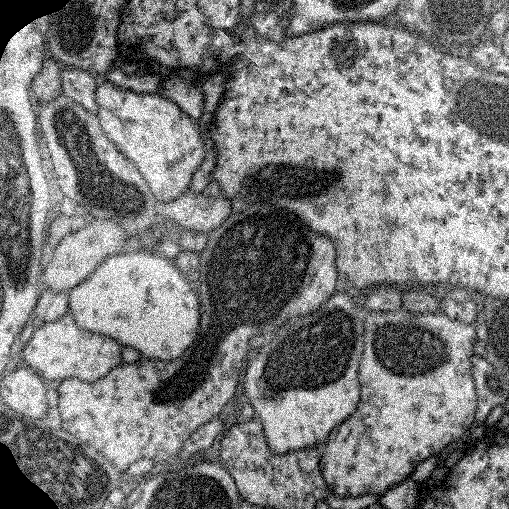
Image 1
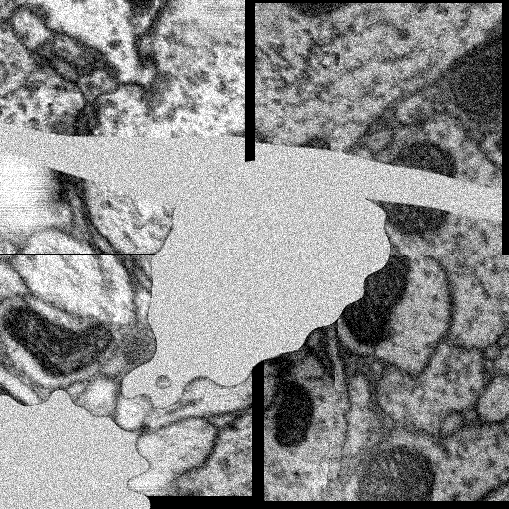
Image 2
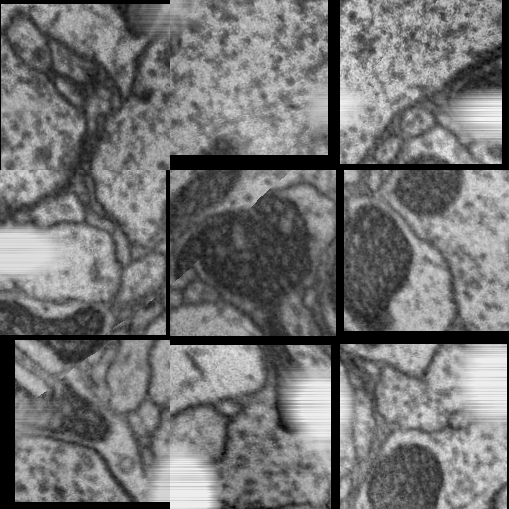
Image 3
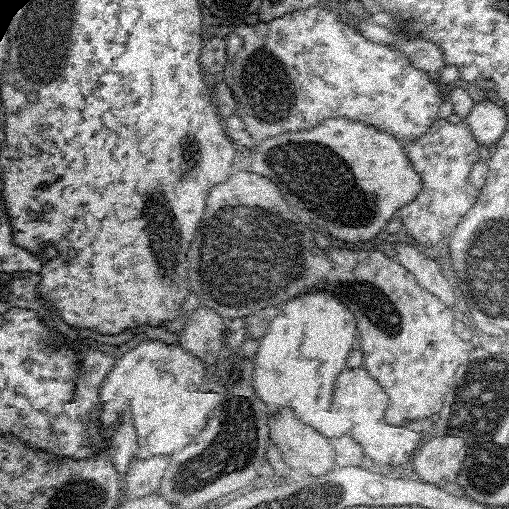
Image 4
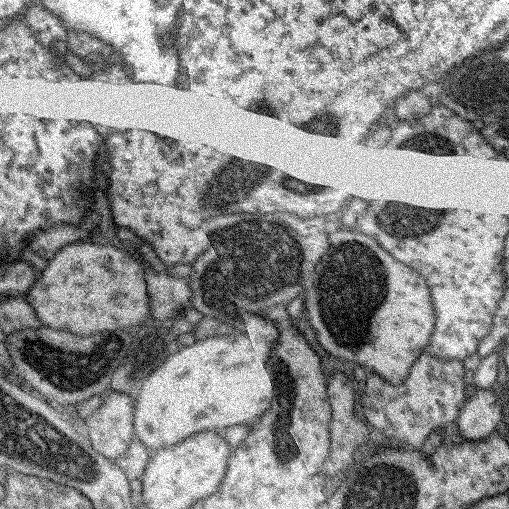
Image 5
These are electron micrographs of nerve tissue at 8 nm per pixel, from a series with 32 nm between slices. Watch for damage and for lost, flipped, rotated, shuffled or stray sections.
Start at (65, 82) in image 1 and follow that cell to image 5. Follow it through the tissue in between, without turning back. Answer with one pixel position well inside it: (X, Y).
(11, 314)

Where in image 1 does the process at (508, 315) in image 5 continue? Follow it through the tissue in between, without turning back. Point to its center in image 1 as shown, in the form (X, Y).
(404, 498)

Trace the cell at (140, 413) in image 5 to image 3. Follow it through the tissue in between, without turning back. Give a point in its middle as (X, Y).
(193, 359)

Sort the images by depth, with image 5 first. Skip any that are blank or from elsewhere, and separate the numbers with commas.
5, 2, 4, 3, 1

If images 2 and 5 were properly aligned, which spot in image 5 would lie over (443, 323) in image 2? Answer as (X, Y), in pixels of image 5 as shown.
(423, 330)

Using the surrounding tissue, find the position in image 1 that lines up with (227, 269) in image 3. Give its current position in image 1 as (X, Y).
(224, 267)

